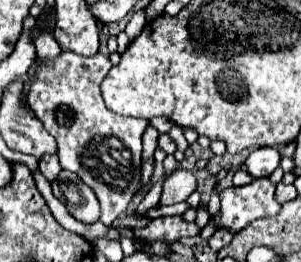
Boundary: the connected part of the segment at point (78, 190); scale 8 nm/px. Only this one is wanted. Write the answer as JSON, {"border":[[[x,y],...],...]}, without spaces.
{"border":[[[61,171],[53,183],[53,195],[67,207],[67,211],[83,223],[99,221],[99,201],[95,193],[71,171]]]}

